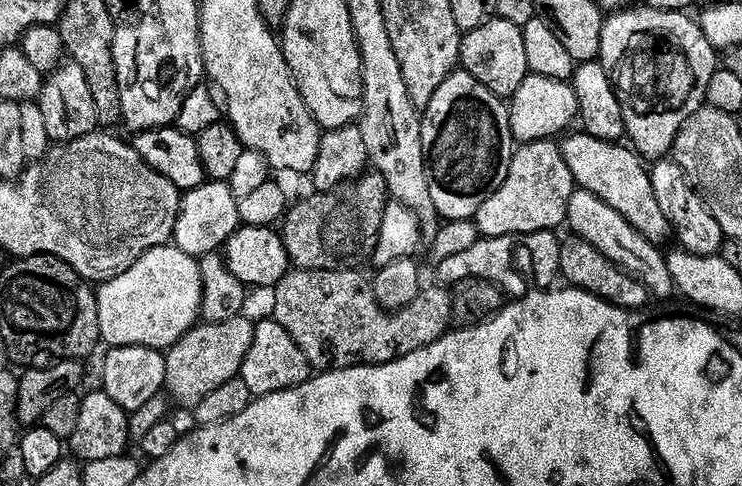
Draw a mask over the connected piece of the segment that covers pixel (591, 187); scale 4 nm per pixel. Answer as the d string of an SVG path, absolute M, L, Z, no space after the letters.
M587 134L579 135L569 135L569 140L562 144L564 161L577 185L614 209L644 239L656 246L662 245L663 240L670 236L670 225L658 206L658 198L654 198L652 178L645 161L631 147L620 148L624 146L616 142L596 140Z

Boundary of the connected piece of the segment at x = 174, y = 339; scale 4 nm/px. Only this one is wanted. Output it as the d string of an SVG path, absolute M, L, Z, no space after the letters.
M161 246L152 249L144 255L141 260L137 260L135 264L131 264L127 270L120 273L119 276L112 280L101 283L98 288L96 297L96 310L98 312L98 322L100 323L100 338L109 349L114 348L154 348L157 350L171 350L187 332L191 332L197 327L198 321L201 319L200 307L202 306L202 298L204 297L204 279L200 273L201 265L197 263L191 256L187 256L185 252L181 252L175 246Z

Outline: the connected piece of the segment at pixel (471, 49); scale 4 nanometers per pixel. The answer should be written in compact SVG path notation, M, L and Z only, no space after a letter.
M499 18L487 20L482 26L463 33L460 41L460 64L463 71L469 72L476 81L486 90L490 90L497 98L510 98L522 86L522 82L530 75L528 63L526 62L526 42L524 41L524 30L514 26L514 22L506 22Z

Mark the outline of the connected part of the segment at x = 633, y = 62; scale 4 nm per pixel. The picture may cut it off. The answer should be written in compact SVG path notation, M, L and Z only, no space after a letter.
M632 8L629 12L609 15L604 21L602 46L598 63L608 72L612 85L616 87L616 97L622 106L624 131L631 147L645 161L659 162L676 147L676 139L684 124L695 112L705 107L708 98L710 78L718 71L717 49L712 47L699 23L691 20L683 11L666 12L662 8Z

